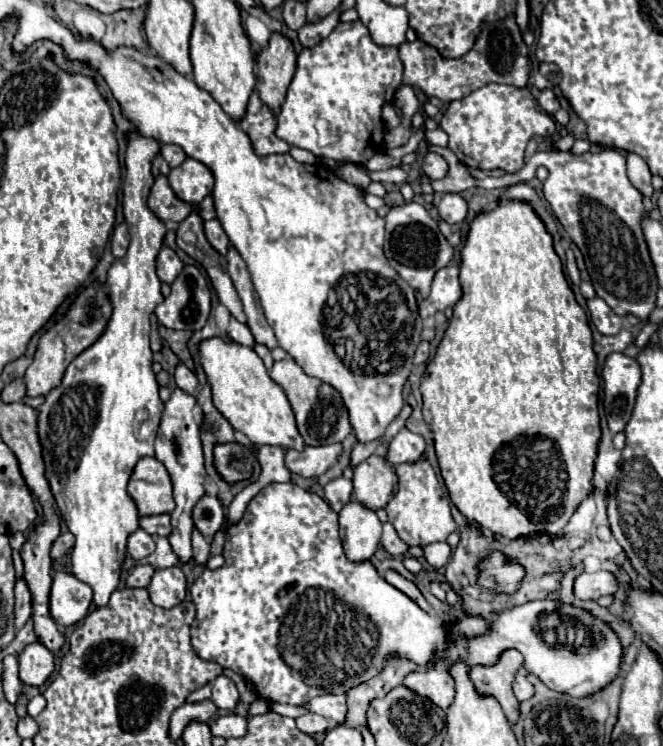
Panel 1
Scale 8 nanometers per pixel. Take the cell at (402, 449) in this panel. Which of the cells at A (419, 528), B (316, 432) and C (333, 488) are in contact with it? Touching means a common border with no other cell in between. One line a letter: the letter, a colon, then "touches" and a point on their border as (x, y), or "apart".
A: touches (411, 462)
B: apart
C: apart

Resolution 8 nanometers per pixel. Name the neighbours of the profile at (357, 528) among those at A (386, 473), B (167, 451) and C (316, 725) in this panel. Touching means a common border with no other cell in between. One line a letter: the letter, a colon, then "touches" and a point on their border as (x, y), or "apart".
A: touches (363, 504)
B: apart
C: apart

